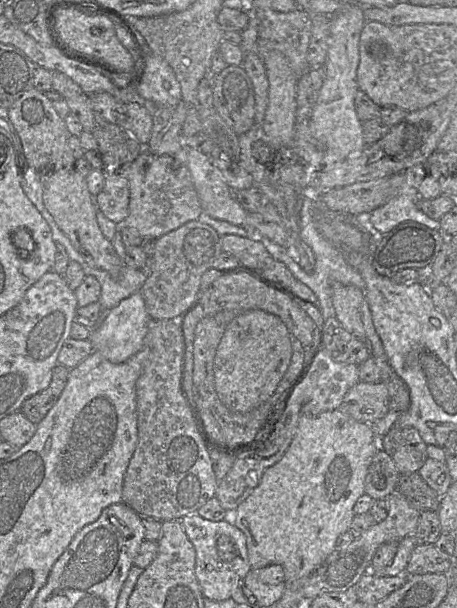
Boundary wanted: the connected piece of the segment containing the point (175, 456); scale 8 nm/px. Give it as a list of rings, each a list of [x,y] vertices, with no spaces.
[[[179,320],[151,321],[144,346],[149,348],[149,357],[135,386],[138,441],[124,476],[122,503],[140,517],[152,517],[160,522],[180,521],[185,516],[197,513],[208,500],[215,497],[218,482],[208,447],[199,433],[192,408],[182,390],[185,345]]]

